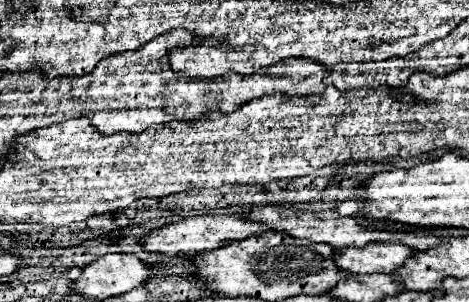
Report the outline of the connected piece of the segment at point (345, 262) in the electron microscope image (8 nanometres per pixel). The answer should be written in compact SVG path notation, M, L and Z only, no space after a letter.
M375 242L365 244L363 248L335 250L335 264L351 274L391 274L393 270L403 266L403 262L413 254L415 250L399 242Z

